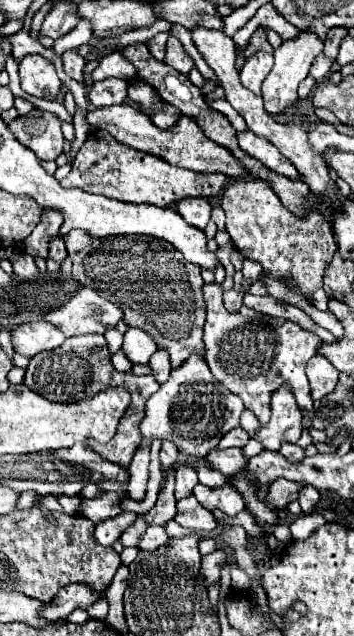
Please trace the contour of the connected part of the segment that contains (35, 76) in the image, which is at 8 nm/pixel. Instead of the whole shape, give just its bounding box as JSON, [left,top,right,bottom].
[20,55,62,101]

